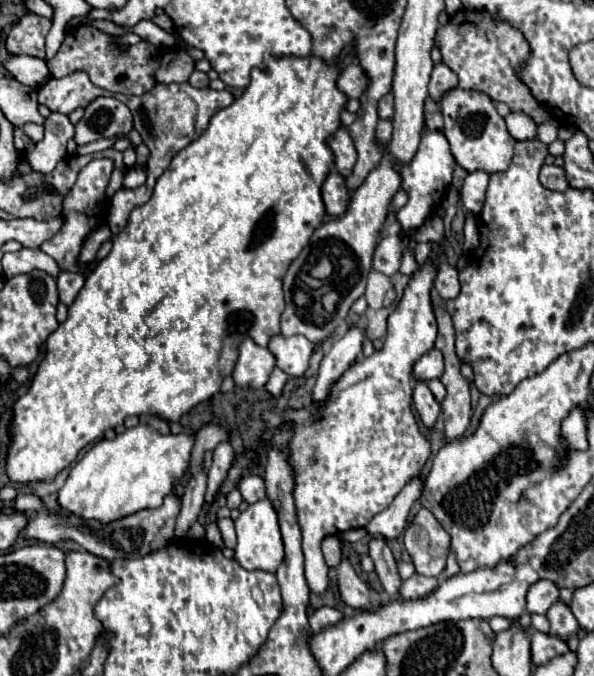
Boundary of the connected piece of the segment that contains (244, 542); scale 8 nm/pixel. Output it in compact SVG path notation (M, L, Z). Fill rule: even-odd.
M260 499L252 505L248 505L248 509L244 513L240 513L240 517L234 521L236 525L236 535L238 535L238 545L234 549L236 553L236 561L248 569L248 571L268 571L268 573L276 573L276 569L280 567L282 559L284 559L284 543L280 537L280 527L276 525L276 509L272 505L270 499Z

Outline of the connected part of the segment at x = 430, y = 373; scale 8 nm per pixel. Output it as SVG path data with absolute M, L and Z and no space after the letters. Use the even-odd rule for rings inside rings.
M430 349L424 353L414 365L414 379L430 381L444 373L444 355L438 349Z

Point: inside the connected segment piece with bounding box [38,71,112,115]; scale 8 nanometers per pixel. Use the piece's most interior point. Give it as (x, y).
(76, 90)

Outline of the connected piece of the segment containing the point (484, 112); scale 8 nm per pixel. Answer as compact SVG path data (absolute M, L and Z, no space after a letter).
M452 89L440 101L444 117L444 135L450 143L452 155L466 171L498 173L508 169L514 155L514 139L506 131L504 119L496 113L496 107L484 93L468 93L464 89Z

